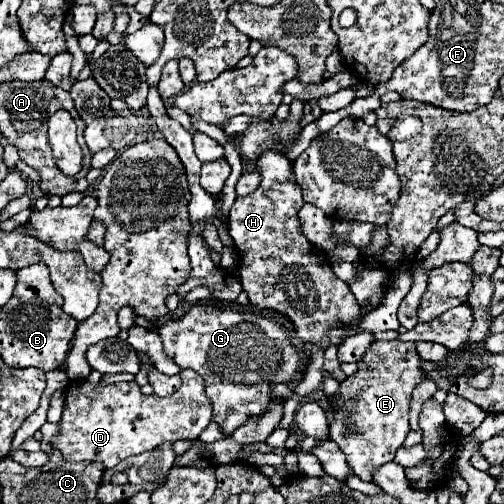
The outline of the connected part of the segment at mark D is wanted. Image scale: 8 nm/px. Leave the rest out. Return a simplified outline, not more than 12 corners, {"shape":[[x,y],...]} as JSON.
{"shape":[[204,378],[168,398],[136,382],[64,388],[64,460],[120,460],[196,440],[212,410]]}

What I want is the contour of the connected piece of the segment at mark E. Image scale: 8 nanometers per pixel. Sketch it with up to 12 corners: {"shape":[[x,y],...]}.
{"shape":[[374,342],[330,424],[364,482],[404,444],[414,342]]}

